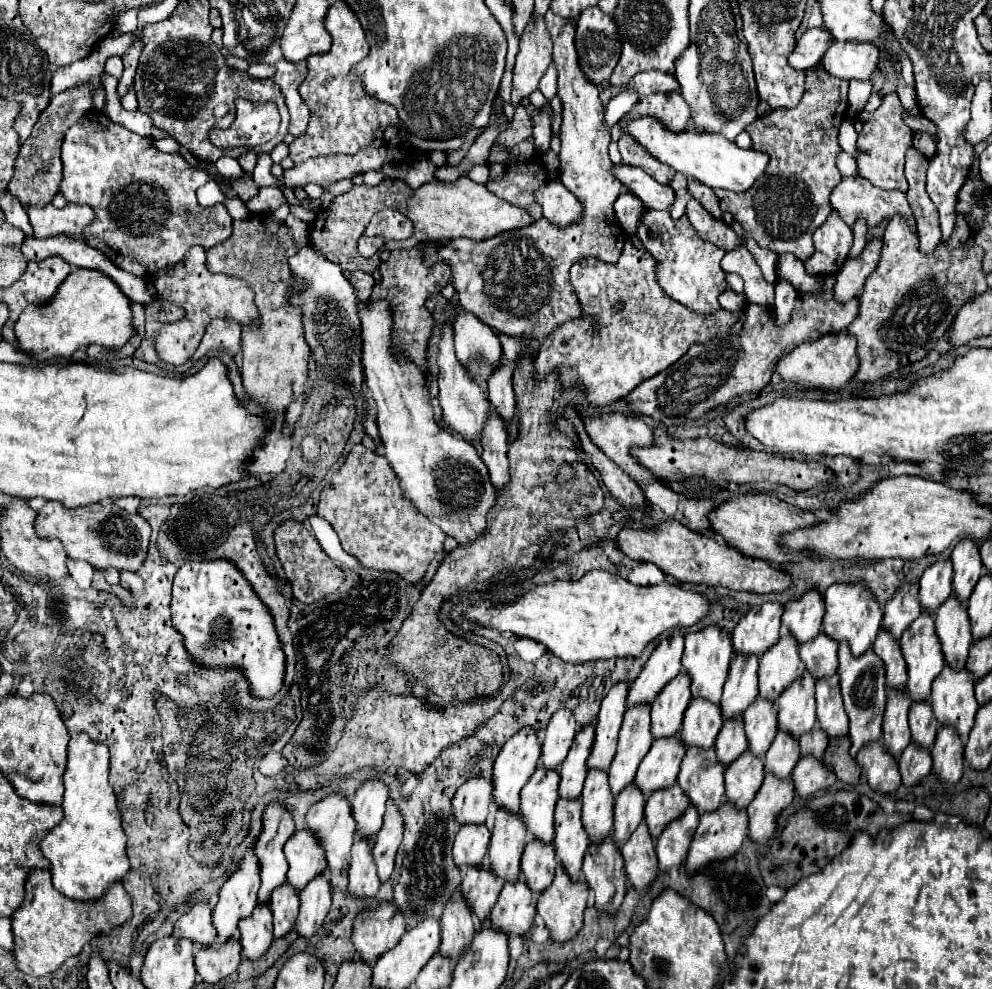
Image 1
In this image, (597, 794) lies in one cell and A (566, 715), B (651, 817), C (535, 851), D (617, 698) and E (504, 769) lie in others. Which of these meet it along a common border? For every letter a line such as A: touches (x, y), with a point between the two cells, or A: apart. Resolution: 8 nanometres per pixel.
A: apart
B: apart
C: apart
D: touches (598, 768)
E: apart

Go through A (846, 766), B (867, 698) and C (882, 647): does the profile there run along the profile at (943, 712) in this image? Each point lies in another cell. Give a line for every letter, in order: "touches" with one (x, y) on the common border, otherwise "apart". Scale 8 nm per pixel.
A: apart
B: apart
C: apart

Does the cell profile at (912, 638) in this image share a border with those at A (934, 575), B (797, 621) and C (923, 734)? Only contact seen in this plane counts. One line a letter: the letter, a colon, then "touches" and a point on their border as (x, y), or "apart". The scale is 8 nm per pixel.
A: touches (928, 610)
B: apart
C: touches (920, 701)

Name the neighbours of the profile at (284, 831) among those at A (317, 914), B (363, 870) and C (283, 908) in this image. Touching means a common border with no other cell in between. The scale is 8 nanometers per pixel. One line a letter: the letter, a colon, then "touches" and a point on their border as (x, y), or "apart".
A: apart
B: apart
C: touches (275, 887)

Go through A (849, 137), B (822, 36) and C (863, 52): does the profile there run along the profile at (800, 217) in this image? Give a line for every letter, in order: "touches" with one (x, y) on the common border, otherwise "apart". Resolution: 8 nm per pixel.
A: touches (838, 133)
B: touches (812, 67)
C: touches (832, 75)

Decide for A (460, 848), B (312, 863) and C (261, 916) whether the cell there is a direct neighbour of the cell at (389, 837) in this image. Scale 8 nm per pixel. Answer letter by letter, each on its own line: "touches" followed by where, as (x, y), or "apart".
A: apart
B: apart
C: apart

